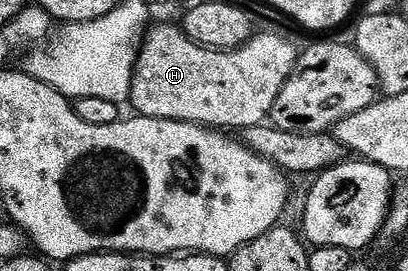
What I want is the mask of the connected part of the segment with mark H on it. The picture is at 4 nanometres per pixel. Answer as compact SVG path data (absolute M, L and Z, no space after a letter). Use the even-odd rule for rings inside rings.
M177 24L156 25L147 32L134 65L129 104L134 105L135 114L187 121L215 131L248 131L269 118L276 95L280 95L280 87L290 78L296 58L296 49L284 38L259 32L239 49L223 51L197 45Z

